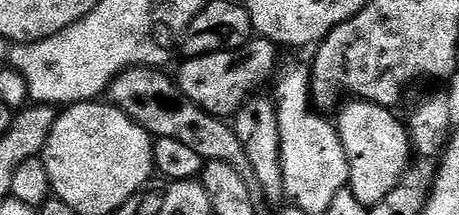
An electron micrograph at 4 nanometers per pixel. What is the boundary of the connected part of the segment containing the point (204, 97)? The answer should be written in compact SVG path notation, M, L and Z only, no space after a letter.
M256 36L237 50L225 48L213 54L181 61L178 85L181 92L194 104L201 106L206 113L227 119L229 116L235 116L243 108L245 102L259 91L256 89L263 82L273 81L278 70L276 53L276 43Z

